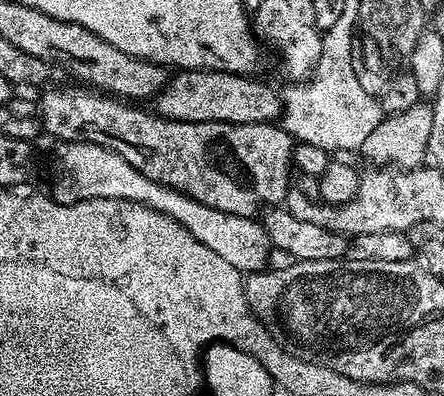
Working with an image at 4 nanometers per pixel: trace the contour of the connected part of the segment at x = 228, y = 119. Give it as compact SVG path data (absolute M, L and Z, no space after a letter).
M178 70L173 73L172 79L162 87L162 91L157 96L153 97L152 108L157 115L163 116L165 120L179 120L180 122L222 122L230 124L240 123L266 123L277 121L282 115L281 97L276 91L273 92L266 84L261 84L260 81L254 80L258 78L251 78L249 75L237 76L231 72L203 72L201 70Z

